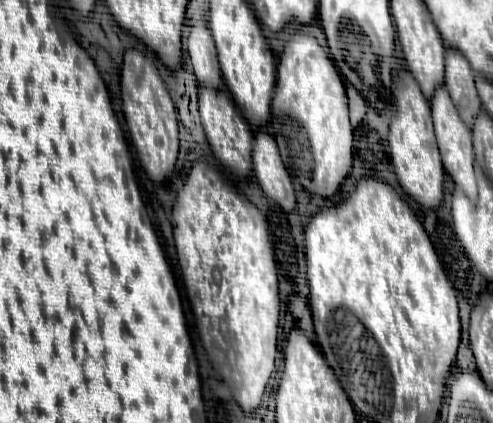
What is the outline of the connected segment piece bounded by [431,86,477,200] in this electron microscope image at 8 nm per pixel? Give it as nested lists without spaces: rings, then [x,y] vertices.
[[[439,86],[439,90],[435,90],[435,98],[431,100],[431,114],[433,114],[435,136],[437,136],[445,172],[453,178],[455,186],[459,186],[469,196],[469,200],[475,200],[477,180],[475,180],[475,170],[473,170],[475,156],[473,156],[473,144],[471,144],[471,130],[467,130],[467,126],[463,126],[459,114],[455,114],[455,106],[453,106],[451,96],[447,94],[445,86]]]

